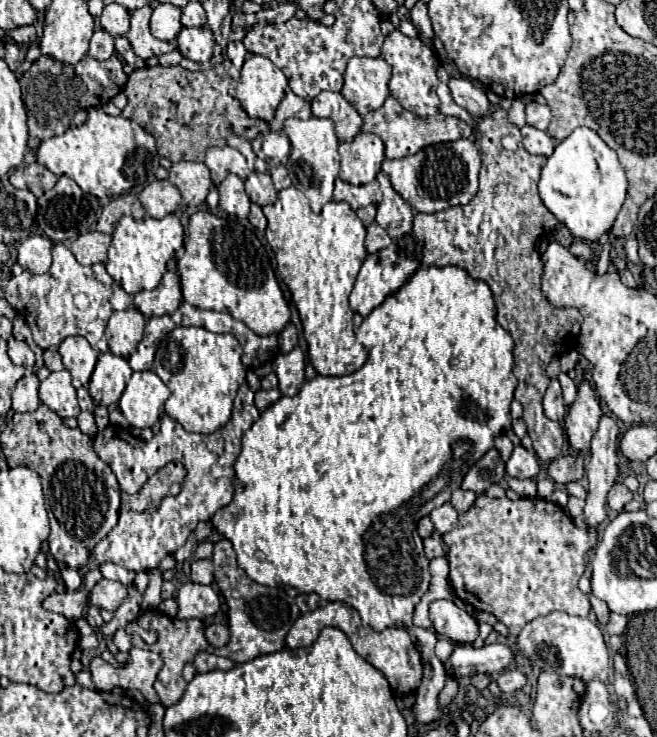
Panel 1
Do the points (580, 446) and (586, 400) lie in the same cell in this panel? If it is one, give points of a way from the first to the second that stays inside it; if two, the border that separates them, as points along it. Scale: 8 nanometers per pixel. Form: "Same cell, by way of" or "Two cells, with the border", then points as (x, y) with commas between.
Same cell, by way of (578, 440)

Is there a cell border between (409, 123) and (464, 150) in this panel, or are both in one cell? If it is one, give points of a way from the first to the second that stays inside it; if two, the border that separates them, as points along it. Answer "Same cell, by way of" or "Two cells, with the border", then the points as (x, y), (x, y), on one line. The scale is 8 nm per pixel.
Two cells, with the border (385, 159), (405, 158), (406, 156), (416, 154), (422, 148), (432, 144), (460, 140), (460, 138), (472, 138)

